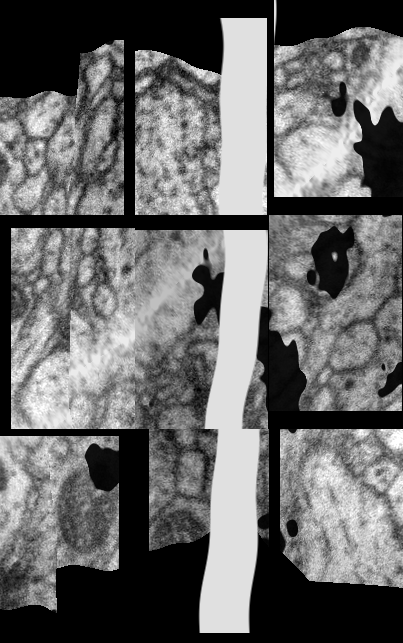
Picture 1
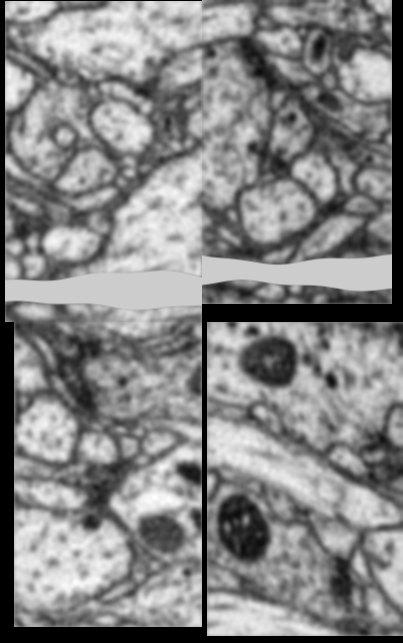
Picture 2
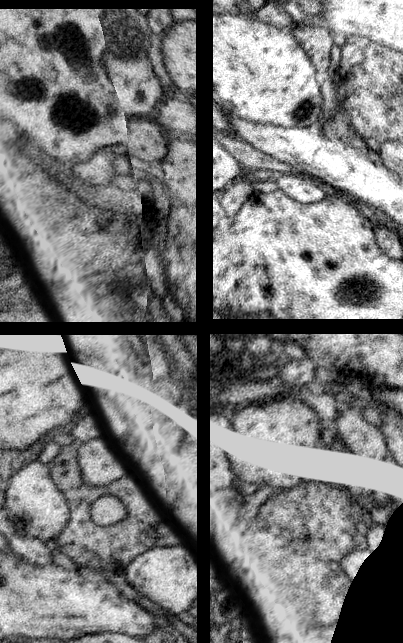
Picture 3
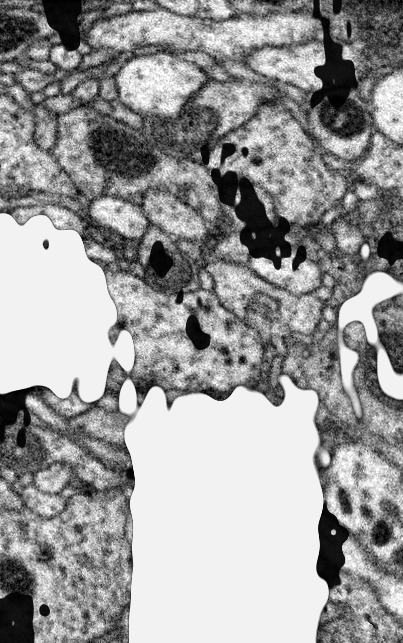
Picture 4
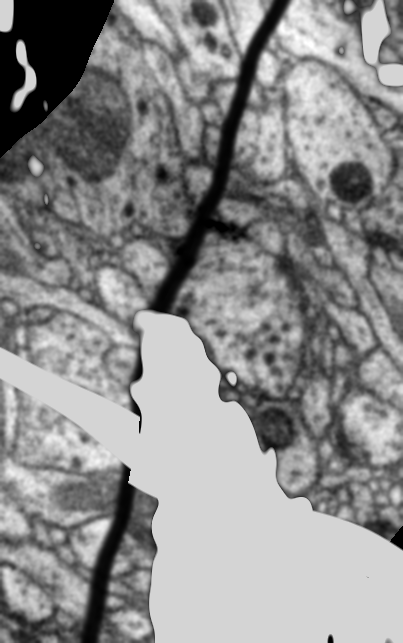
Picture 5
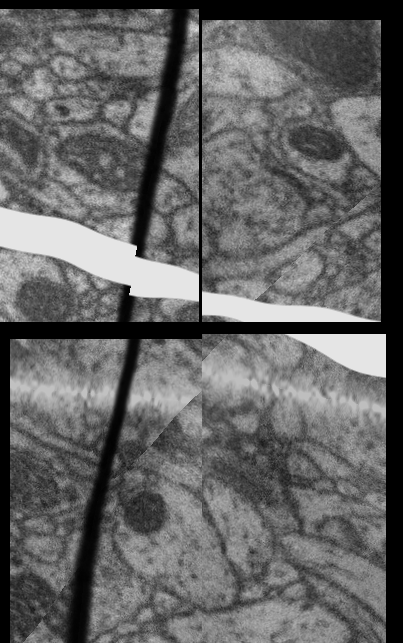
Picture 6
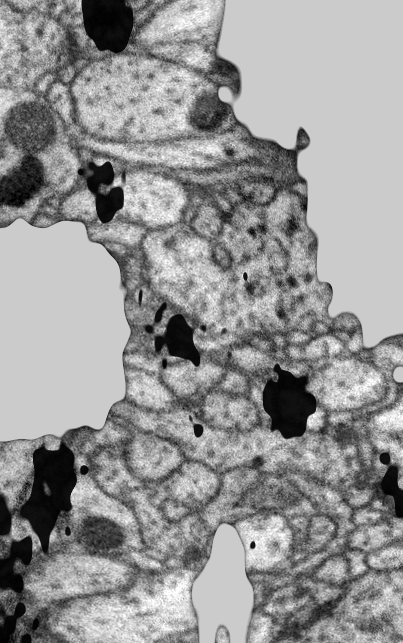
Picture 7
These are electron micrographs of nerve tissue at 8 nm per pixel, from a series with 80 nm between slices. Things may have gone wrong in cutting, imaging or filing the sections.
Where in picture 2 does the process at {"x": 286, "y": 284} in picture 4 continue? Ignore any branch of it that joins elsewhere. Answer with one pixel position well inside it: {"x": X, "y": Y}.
{"x": 64, "y": 239}

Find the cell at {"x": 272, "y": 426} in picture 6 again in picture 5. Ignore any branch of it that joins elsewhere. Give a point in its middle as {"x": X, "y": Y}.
{"x": 202, "y": 182}

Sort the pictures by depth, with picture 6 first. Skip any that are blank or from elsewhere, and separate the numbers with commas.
6, 5, 4, 1, 7, 3, 2

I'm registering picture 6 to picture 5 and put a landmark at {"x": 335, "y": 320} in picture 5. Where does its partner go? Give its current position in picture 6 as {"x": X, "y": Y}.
{"x": 97, "y": 426}

